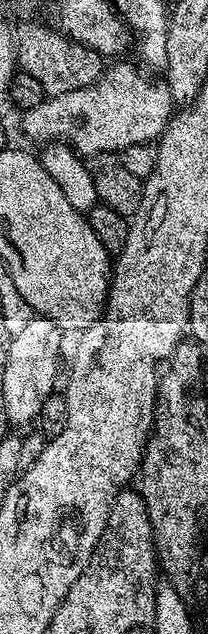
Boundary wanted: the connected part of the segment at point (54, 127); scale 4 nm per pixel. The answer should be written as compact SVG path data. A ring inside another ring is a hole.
M117 63L89 87L46 98L35 109L24 112L20 116L21 131L41 144L48 135L57 135L53 137L64 141L78 155L90 157L96 151L120 153L136 143L154 142L164 132L174 111L168 82L152 83L131 64Z

